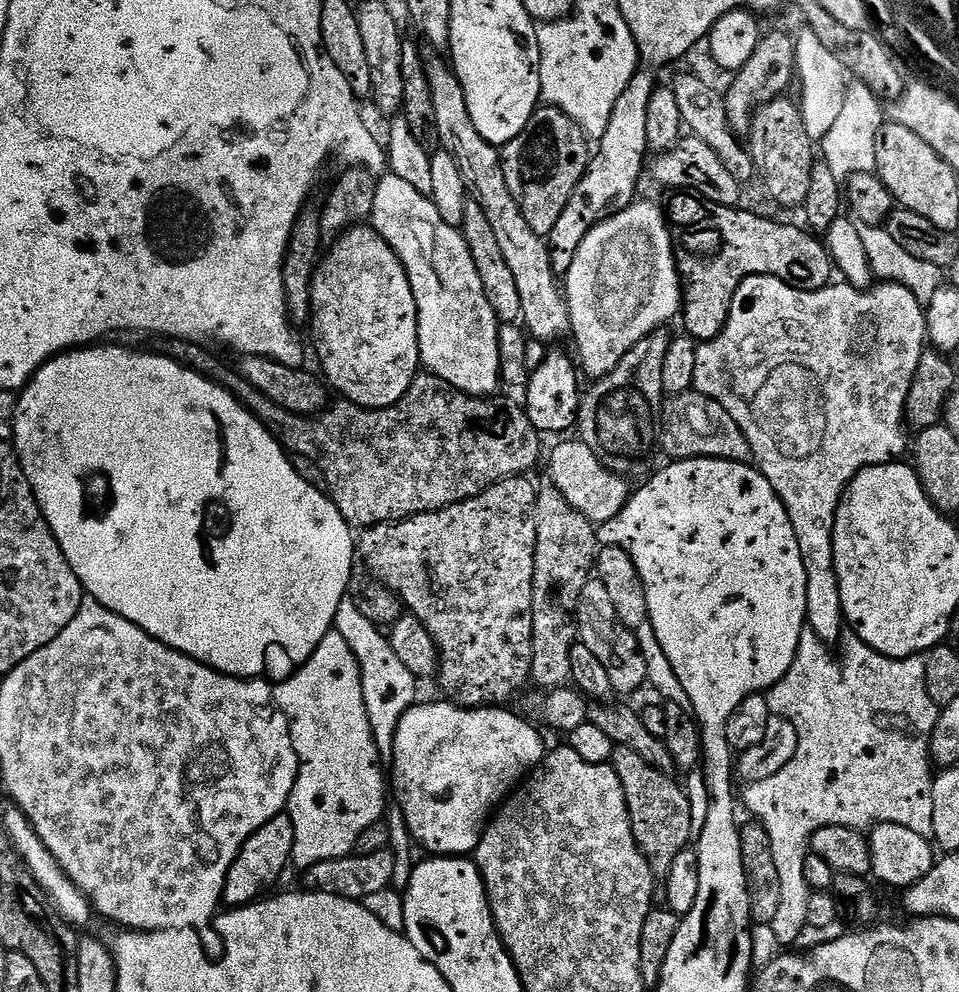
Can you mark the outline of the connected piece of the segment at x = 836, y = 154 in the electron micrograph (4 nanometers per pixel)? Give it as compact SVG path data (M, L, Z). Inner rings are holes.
M853 79L844 90L842 114L834 121L830 134L822 141L822 160L829 164L834 178L846 182L856 172L873 172L876 170L876 139L880 127L886 122L886 112L880 109L881 99L871 92L869 86Z

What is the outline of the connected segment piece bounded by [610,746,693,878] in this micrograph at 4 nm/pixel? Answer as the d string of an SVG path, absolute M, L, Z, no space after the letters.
M630 746L613 747L610 763L618 774L622 790L626 794L634 838L644 851L644 856L657 877L667 877L674 858L685 852L693 839L691 834L693 801L671 780L673 777L669 773L659 772L654 766L650 766L650 762L646 762L646 758L642 758L635 750L630 750Z

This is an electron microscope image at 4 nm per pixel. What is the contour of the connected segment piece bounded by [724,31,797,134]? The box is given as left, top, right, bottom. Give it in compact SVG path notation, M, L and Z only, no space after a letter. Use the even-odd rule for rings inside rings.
M765 31L760 37L750 62L742 66L742 70L731 77L732 85L724 96L726 114L730 118L730 126L738 134L747 134L752 131L752 118L756 109L768 104L771 100L781 99L784 92L794 84L796 71L796 41L784 32Z

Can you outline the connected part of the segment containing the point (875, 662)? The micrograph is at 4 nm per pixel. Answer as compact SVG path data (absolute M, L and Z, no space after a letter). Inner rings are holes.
M811 630L804 631L790 670L766 693L768 708L773 716L790 721L798 734L798 750L794 758L767 780L768 796L762 800L765 806L778 810L782 816L781 832L768 835L772 839L774 866L778 866L778 882L782 882L782 906L778 906L778 914L770 926L773 938L780 944L794 943L809 927L807 904L814 892L806 882L803 864L810 853L811 838L819 828L837 824L868 830L878 824L897 824L927 837L931 837L934 830L934 771L930 763L930 749L938 705L926 690L925 657L919 655L905 660L891 660L881 652L873 651L854 634L845 635L843 644L844 653L839 664L828 653L829 645L820 640L818 634ZM788 820L792 824L791 830L785 827Z

